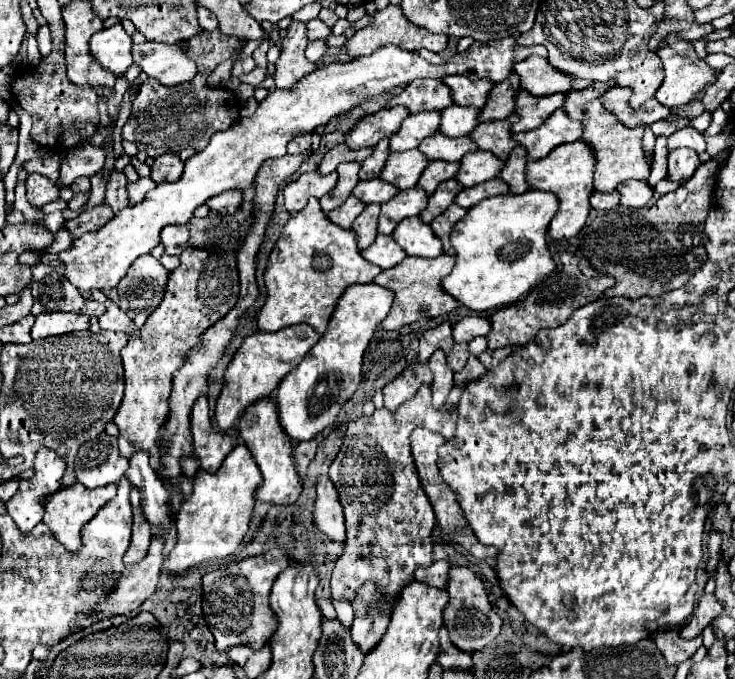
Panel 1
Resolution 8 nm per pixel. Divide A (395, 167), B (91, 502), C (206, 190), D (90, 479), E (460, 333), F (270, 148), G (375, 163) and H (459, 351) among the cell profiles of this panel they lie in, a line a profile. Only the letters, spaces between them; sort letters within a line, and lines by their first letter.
A
B
C F
D
E
G
H

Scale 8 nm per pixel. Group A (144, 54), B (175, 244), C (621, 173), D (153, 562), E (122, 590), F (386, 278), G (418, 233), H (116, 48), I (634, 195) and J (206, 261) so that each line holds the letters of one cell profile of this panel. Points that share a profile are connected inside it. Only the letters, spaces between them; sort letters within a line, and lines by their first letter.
A
B
C
D E
F
G
H
I
J

